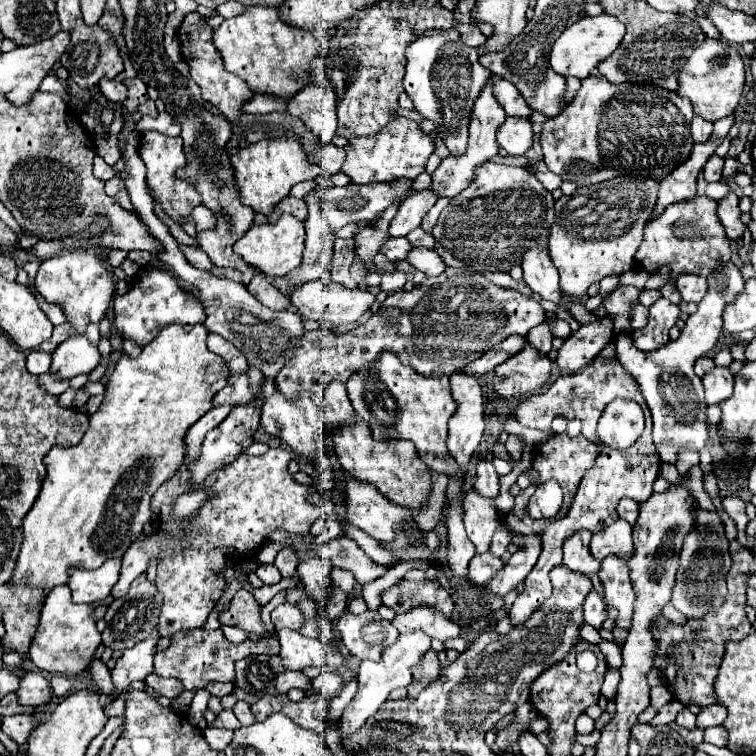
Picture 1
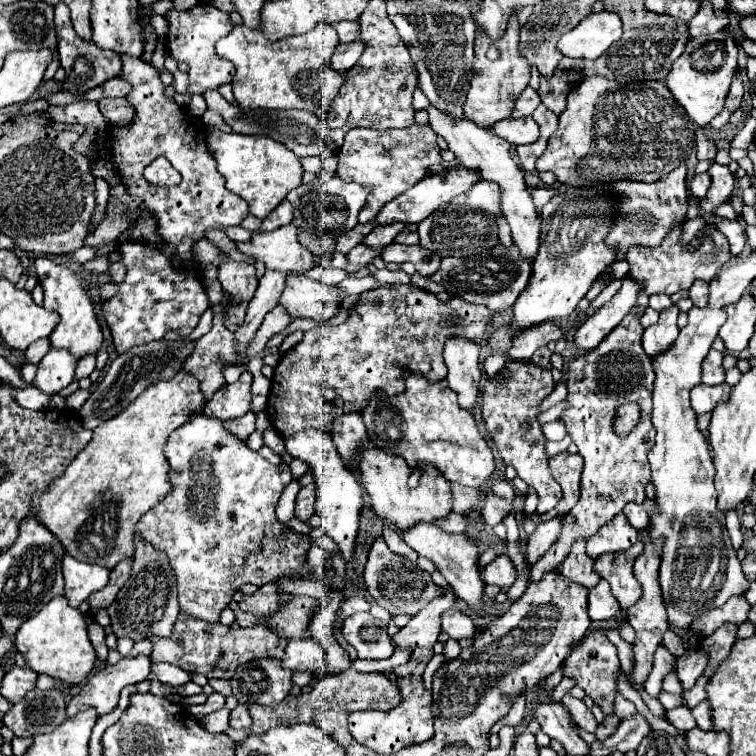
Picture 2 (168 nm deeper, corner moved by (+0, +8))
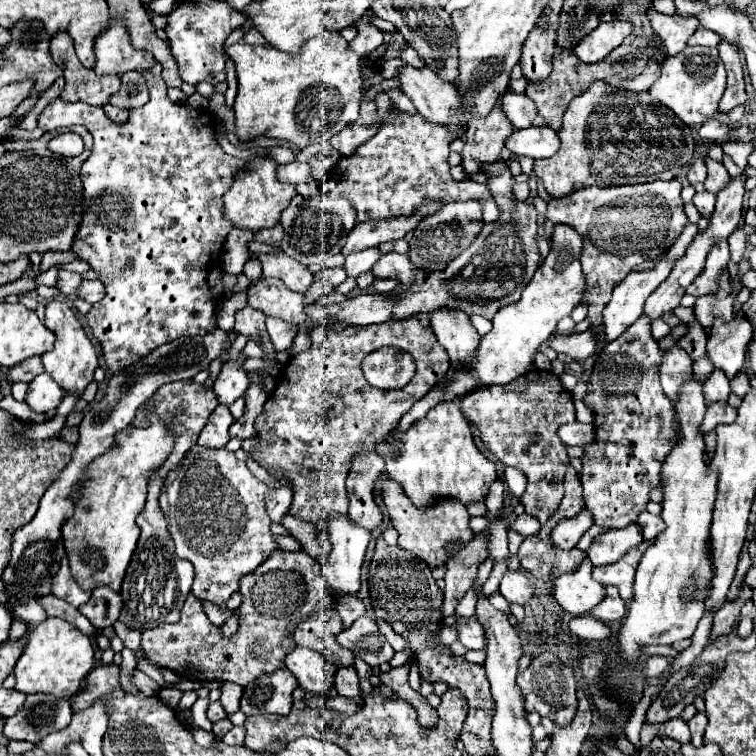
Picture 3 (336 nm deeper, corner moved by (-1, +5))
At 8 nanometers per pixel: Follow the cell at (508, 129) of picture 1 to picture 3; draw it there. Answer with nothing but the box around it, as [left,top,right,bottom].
[506,127,560,159]

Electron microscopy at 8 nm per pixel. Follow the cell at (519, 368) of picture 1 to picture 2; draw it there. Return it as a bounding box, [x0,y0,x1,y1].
[481,362,561,514]

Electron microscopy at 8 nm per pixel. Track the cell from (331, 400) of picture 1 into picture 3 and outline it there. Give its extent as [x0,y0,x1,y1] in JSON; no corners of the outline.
[346,449,384,531]

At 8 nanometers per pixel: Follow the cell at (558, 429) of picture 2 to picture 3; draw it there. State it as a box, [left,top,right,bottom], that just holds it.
[558,421,594,445]

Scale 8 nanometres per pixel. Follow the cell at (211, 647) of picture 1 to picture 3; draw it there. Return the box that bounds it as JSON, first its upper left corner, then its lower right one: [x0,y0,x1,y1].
[142,551,330,687]

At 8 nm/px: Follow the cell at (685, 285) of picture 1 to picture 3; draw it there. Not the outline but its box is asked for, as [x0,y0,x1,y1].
[694,295,734,329]

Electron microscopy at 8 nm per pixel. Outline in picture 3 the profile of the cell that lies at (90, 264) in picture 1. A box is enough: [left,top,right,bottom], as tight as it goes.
[42,297,98,393]

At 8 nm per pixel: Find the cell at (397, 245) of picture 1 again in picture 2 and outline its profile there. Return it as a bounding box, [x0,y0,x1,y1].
[345,244,381,274]

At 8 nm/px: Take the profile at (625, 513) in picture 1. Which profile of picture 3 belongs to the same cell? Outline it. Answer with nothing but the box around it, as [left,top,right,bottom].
[636,511,664,541]

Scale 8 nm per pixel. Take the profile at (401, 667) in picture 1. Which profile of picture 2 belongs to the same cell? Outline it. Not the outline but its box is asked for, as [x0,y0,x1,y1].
[393,586,455,648]

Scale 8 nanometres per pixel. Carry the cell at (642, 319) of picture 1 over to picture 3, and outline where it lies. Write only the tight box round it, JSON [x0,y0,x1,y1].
[652,319,670,341]

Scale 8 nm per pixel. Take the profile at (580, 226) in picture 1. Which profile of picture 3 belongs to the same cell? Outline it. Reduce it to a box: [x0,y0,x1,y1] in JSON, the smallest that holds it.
[472,225,586,385]

